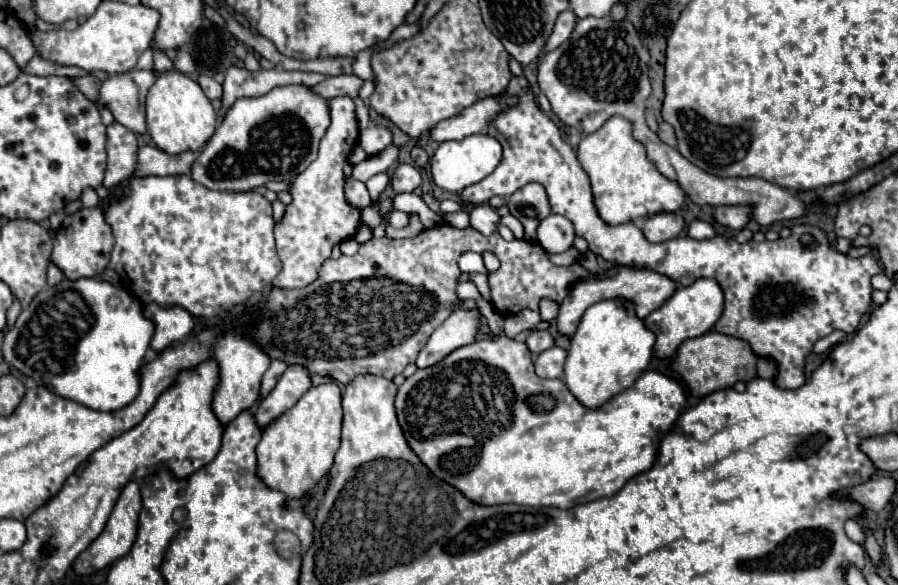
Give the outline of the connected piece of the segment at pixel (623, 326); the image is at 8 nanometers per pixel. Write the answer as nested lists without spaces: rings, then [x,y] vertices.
[[[611,299],[591,305],[571,337],[571,347],[565,359],[565,383],[569,391],[589,409],[603,407],[611,397],[629,389],[637,375],[647,369],[653,355],[653,343],[655,335],[639,317],[635,317],[631,303]]]

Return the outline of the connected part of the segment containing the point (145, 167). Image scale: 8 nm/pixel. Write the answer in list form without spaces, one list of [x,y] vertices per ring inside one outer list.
[[[143,147],[139,149],[139,161],[133,177],[165,177],[165,175],[181,175],[189,173],[191,163],[199,153],[181,153],[181,155],[167,155],[157,147]]]

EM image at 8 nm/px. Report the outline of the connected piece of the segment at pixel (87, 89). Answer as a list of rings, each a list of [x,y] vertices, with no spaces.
[[[83,75],[83,77],[69,77],[71,83],[91,101],[91,103],[97,103],[99,99],[99,85],[101,81],[95,77],[95,75]]]

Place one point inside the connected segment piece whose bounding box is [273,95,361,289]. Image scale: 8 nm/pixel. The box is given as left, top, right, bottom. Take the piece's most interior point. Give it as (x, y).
(318, 217)

